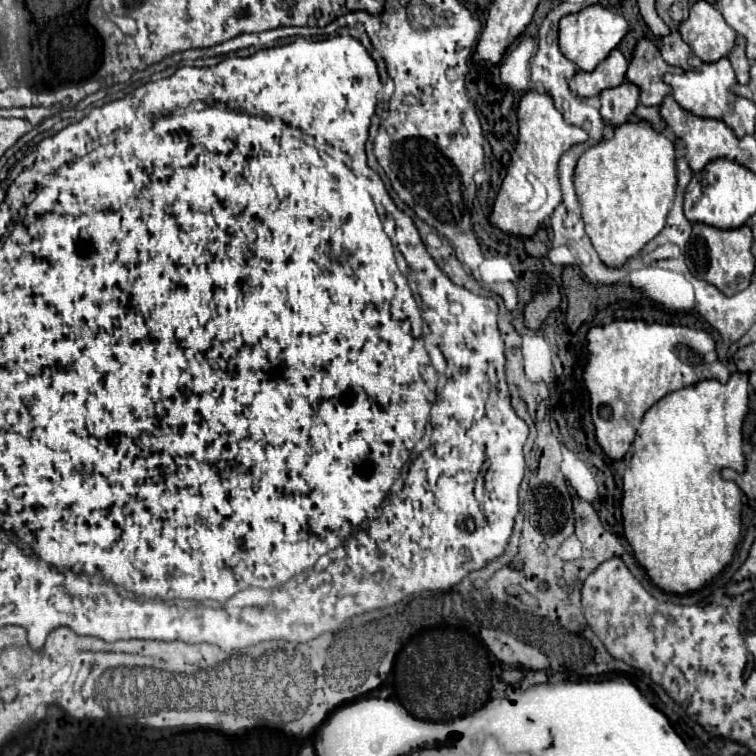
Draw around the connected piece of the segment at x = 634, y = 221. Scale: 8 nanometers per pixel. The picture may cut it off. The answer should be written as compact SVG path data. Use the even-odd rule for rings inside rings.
M645 121L615 127L611 139L603 139L581 155L575 167L575 189L585 231L605 265L623 267L661 233L675 187L675 145Z

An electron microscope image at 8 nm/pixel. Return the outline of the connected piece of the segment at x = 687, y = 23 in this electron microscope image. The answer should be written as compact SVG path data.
M697 1L691 5L689 17L679 25L679 33L703 63L713 63L727 57L735 39L735 31L707 1Z

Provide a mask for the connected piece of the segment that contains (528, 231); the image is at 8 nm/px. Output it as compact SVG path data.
M527 91L517 109L519 121L519 137L515 143L515 151L511 155L511 163L507 167L507 175L497 193L493 211L489 221L507 235L531 239L539 227L553 215L557 205L563 201L561 185L559 185L559 159L573 145L585 143L589 135L575 125L565 123L563 115L555 109L553 99L547 93Z

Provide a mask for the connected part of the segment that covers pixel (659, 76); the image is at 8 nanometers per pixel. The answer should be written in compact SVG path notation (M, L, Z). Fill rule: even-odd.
M641 39L637 43L633 59L629 63L627 81L641 89L641 103L643 105L659 107L663 103L663 97L671 93L671 87L663 81L663 75L667 72L682 74L684 70L680 68L680 72L675 72L676 69L672 72L672 69L677 66L667 65L659 53L657 53L657 57L653 61L645 61L645 57L643 57L645 51L653 49L653 47L655 45L649 39Z

